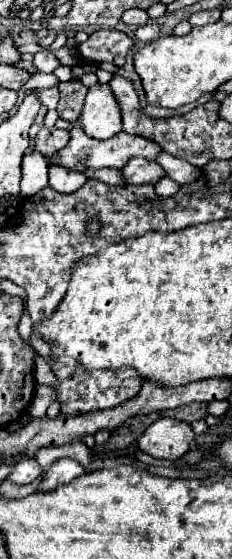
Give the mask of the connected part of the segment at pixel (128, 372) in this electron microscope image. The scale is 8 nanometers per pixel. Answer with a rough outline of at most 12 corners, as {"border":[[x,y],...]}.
{"border":[[52,346],[60,412],[106,410],[136,396],[132,368],[84,370]]}

